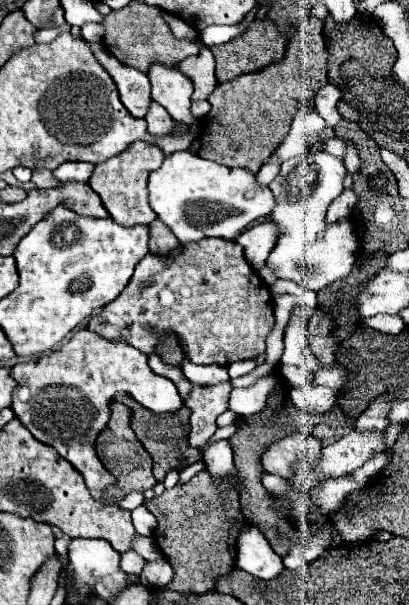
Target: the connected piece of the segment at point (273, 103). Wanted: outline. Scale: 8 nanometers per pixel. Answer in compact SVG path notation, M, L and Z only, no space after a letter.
M310 18L300 26L298 36L288 44L284 60L268 66L262 72L242 74L226 84L218 84L208 102L212 110L198 124L208 130L202 134L202 150L198 156L224 164L228 168L246 168L258 172L266 158L288 136L294 116L302 106L314 106L318 90L326 84L328 50L322 36L322 22Z

